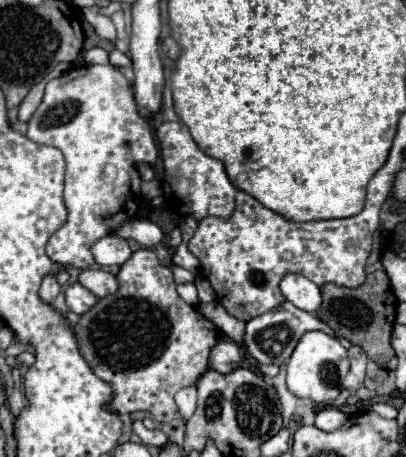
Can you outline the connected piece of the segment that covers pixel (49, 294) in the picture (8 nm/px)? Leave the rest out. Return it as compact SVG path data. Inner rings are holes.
M45 276L43 282L41 282L41 288L39 288L39 298L45 304L51 304L59 292L61 292L61 286L57 284L55 276Z

